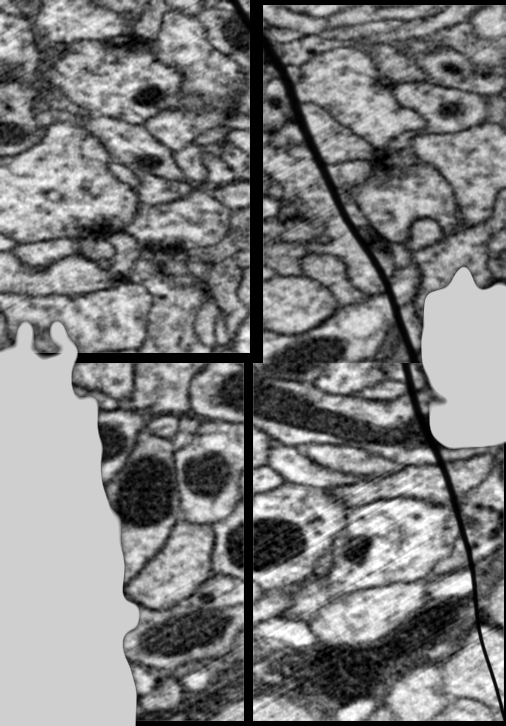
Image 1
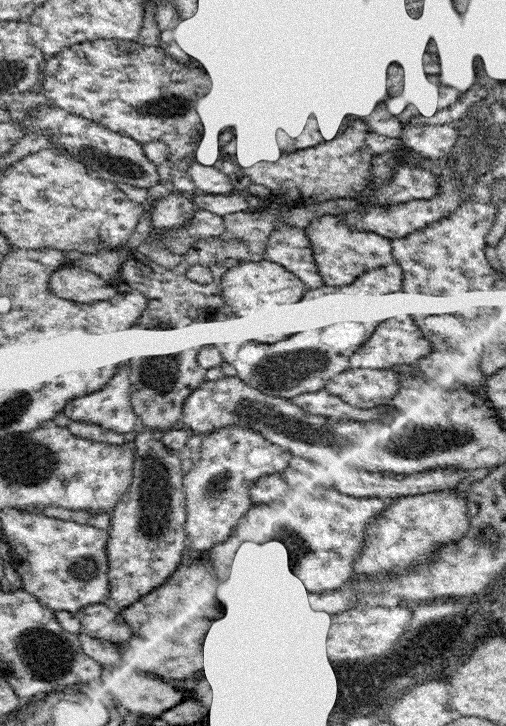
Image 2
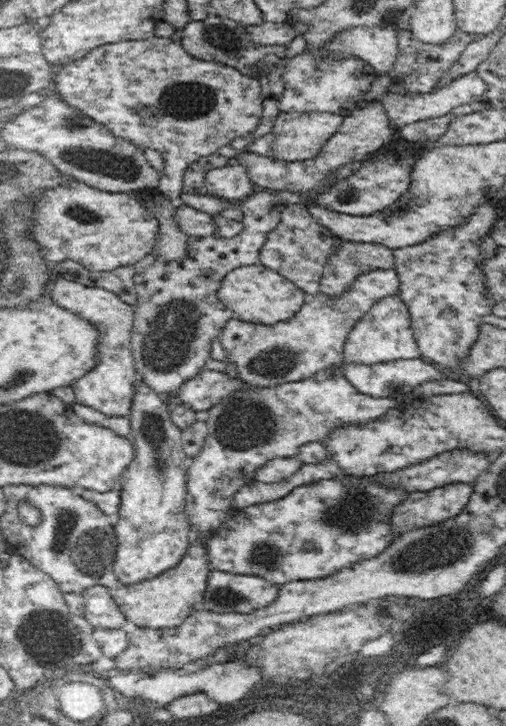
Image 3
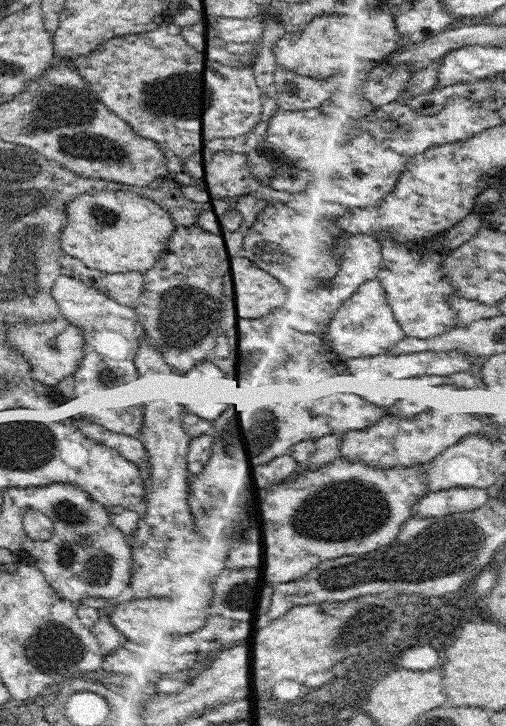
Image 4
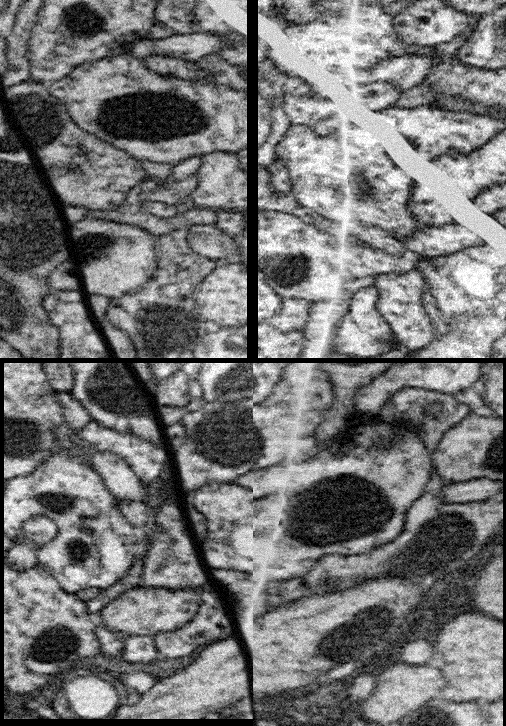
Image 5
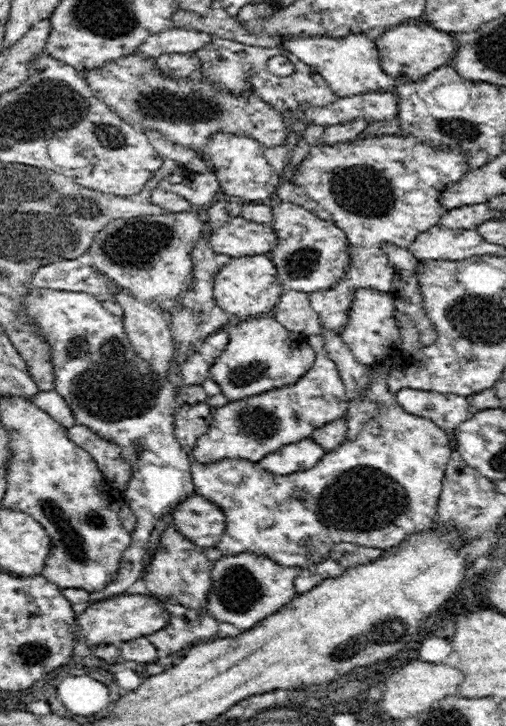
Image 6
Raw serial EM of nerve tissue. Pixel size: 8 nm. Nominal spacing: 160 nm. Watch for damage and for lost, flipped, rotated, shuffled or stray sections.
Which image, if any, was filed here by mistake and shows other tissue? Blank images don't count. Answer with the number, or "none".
none

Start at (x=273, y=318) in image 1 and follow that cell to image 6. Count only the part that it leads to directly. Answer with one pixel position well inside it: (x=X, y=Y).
(x=247, y=287)

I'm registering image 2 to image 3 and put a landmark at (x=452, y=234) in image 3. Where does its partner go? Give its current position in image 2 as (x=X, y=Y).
(x=446, y=230)

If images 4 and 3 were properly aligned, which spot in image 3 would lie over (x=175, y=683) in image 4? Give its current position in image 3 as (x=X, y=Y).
(x=164, y=678)

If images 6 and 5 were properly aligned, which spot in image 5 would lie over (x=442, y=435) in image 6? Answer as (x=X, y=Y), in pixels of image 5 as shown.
(x=427, y=437)

